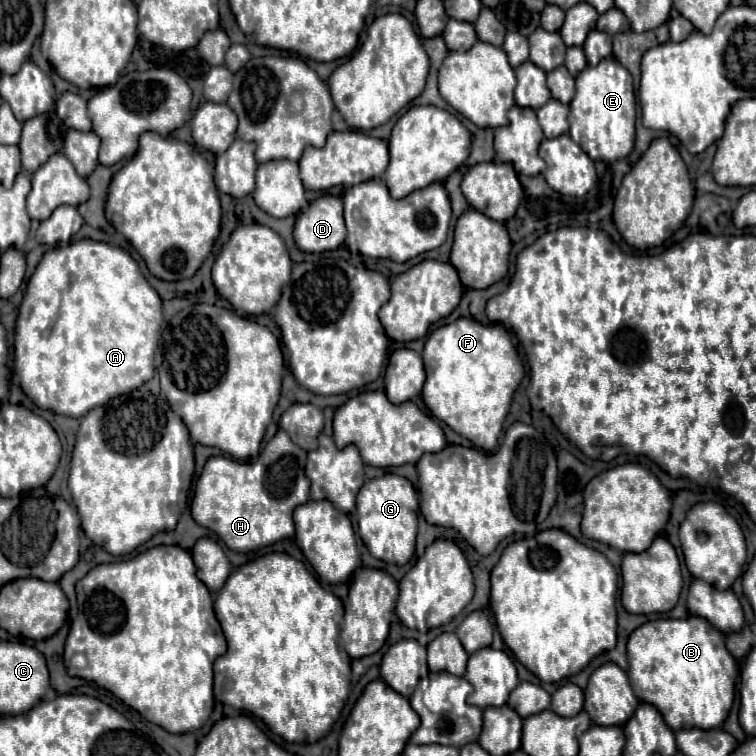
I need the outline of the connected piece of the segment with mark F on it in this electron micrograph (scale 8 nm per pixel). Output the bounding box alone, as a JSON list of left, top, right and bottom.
[423,318,525,450]

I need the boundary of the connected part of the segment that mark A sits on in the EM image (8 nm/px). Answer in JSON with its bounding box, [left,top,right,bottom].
[15,240,163,418]

